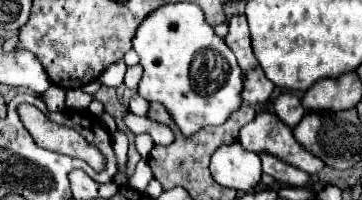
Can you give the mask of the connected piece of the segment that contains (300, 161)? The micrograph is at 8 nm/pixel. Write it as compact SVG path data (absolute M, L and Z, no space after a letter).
M270 112L256 114L256 118L240 130L238 140L246 150L276 156L288 162L290 166L308 172L310 176L318 174L324 168L322 160L306 152L292 136L292 130L286 124L282 124L282 120L278 120L276 114Z

